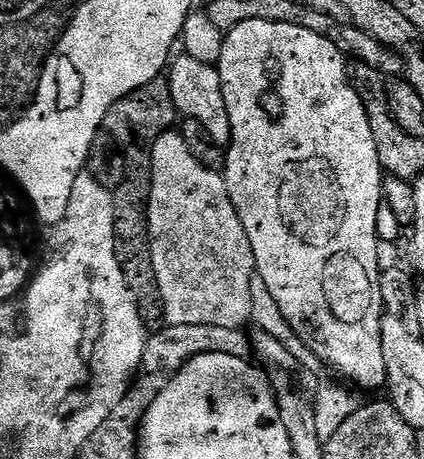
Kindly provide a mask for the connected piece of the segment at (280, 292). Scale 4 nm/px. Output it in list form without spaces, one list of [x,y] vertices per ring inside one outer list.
[[[242,21],[234,30],[227,32],[222,45],[222,53],[218,62],[224,104],[228,109],[232,137],[226,147],[222,174],[224,184],[230,193],[230,201],[234,201],[234,209],[246,229],[246,237],[250,237],[250,249],[254,249],[256,274],[266,281],[271,296],[278,303],[283,317],[289,322],[290,329],[308,346],[313,356],[324,363],[329,363],[336,371],[341,371],[349,384],[357,383],[368,391],[376,391],[388,381],[386,360],[382,349],[382,321],[386,314],[380,288],[380,250],[382,244],[376,237],[378,209],[384,193],[385,172],[380,166],[378,149],[374,145],[374,133],[370,129],[370,121],[366,117],[364,102],[356,92],[350,78],[349,60],[343,51],[325,37],[314,33],[308,27],[299,27],[289,23],[274,21]]]

